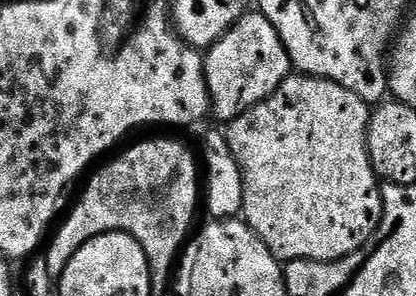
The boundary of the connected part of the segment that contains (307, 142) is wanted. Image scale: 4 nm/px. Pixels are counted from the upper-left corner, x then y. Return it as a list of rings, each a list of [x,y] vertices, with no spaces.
[[[292,74],[268,100],[261,101],[226,125],[225,135],[231,153],[235,155],[235,161],[239,164],[243,175],[242,219],[259,235],[261,242],[269,246],[269,250],[280,262],[318,260],[321,263],[328,263],[331,260],[345,259],[358,248],[364,248],[371,235],[379,229],[379,224],[383,221],[383,189],[379,177],[373,170],[367,149],[367,127],[371,124],[371,114],[372,109],[367,101],[353,94],[353,90],[332,80],[322,80],[319,76]]]

